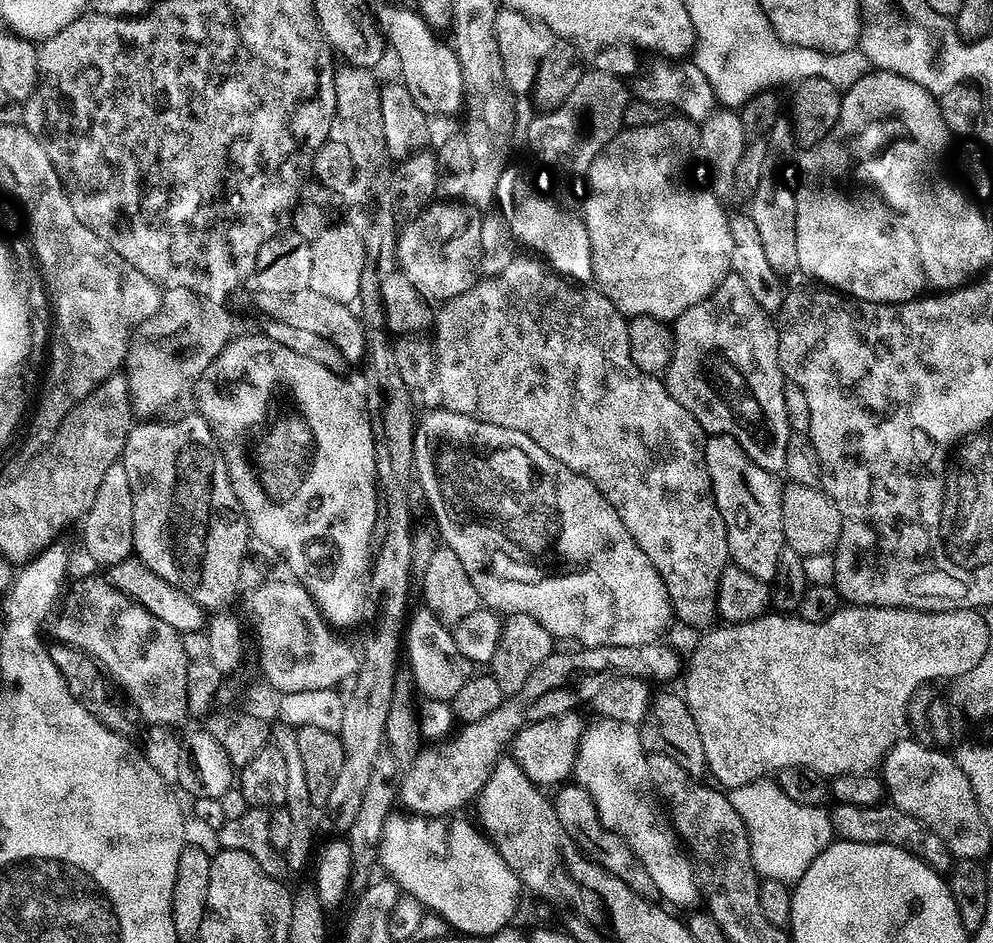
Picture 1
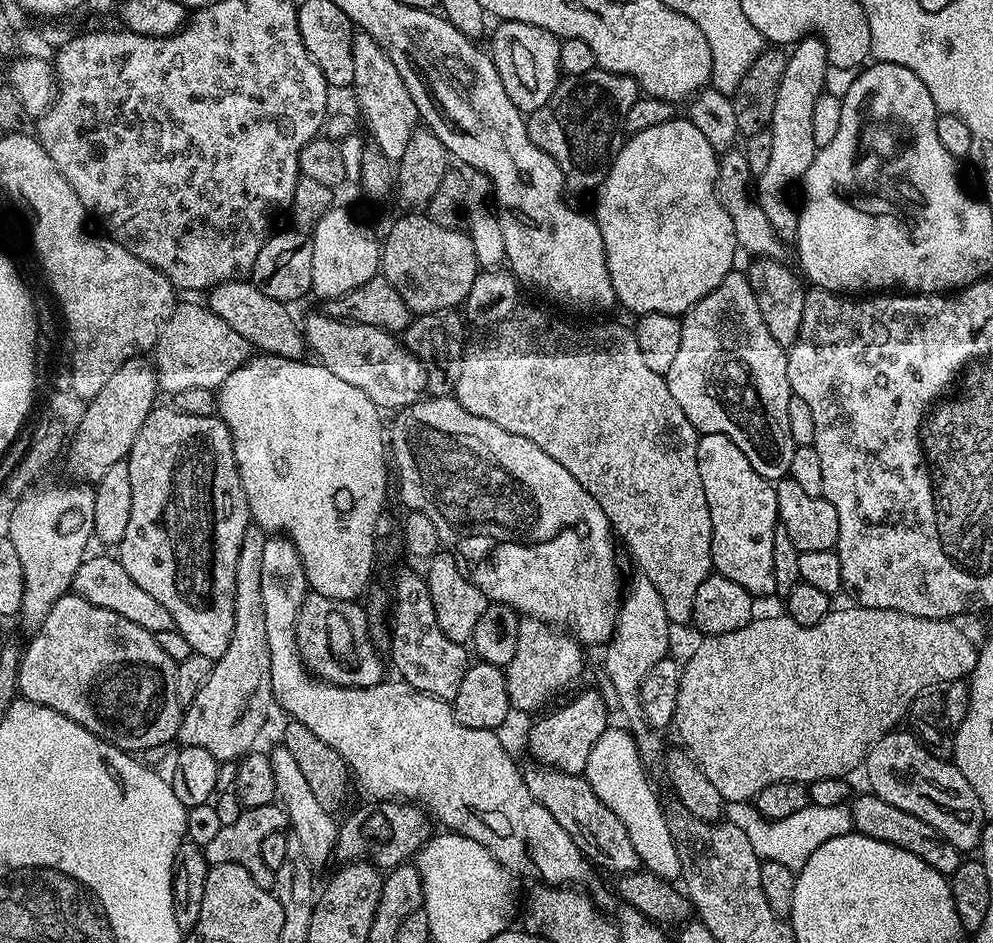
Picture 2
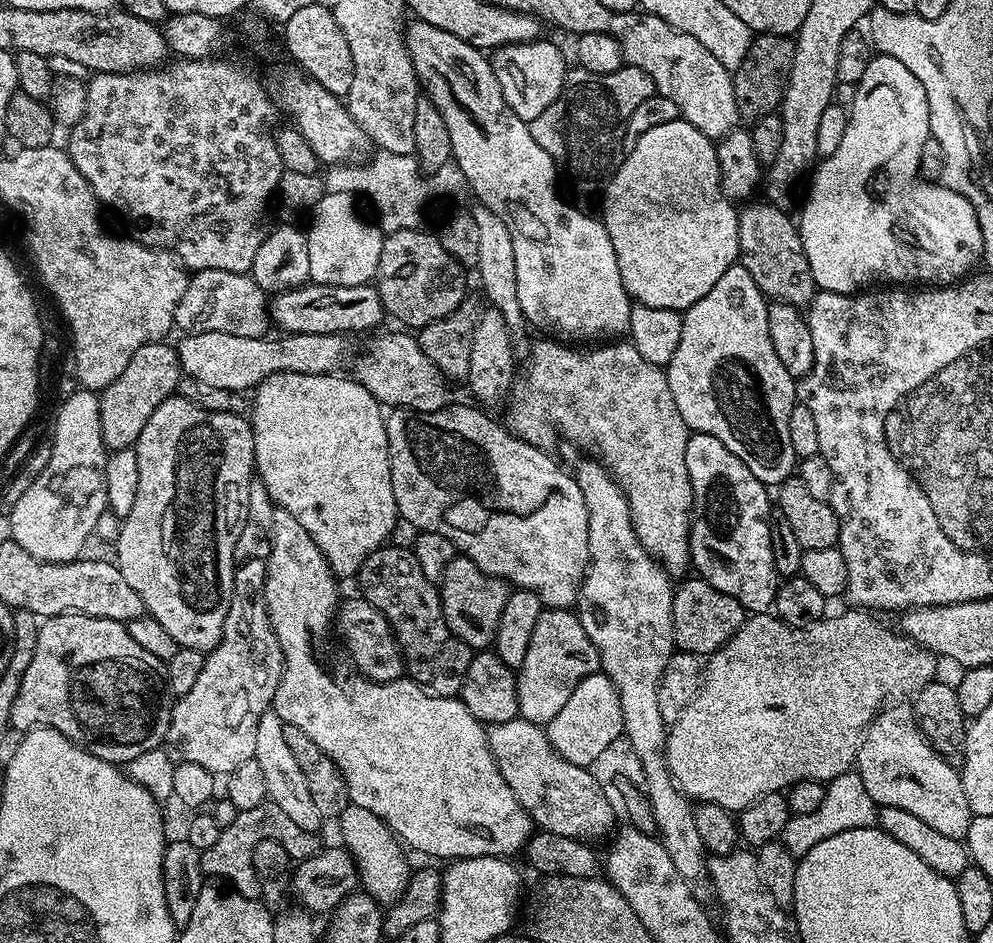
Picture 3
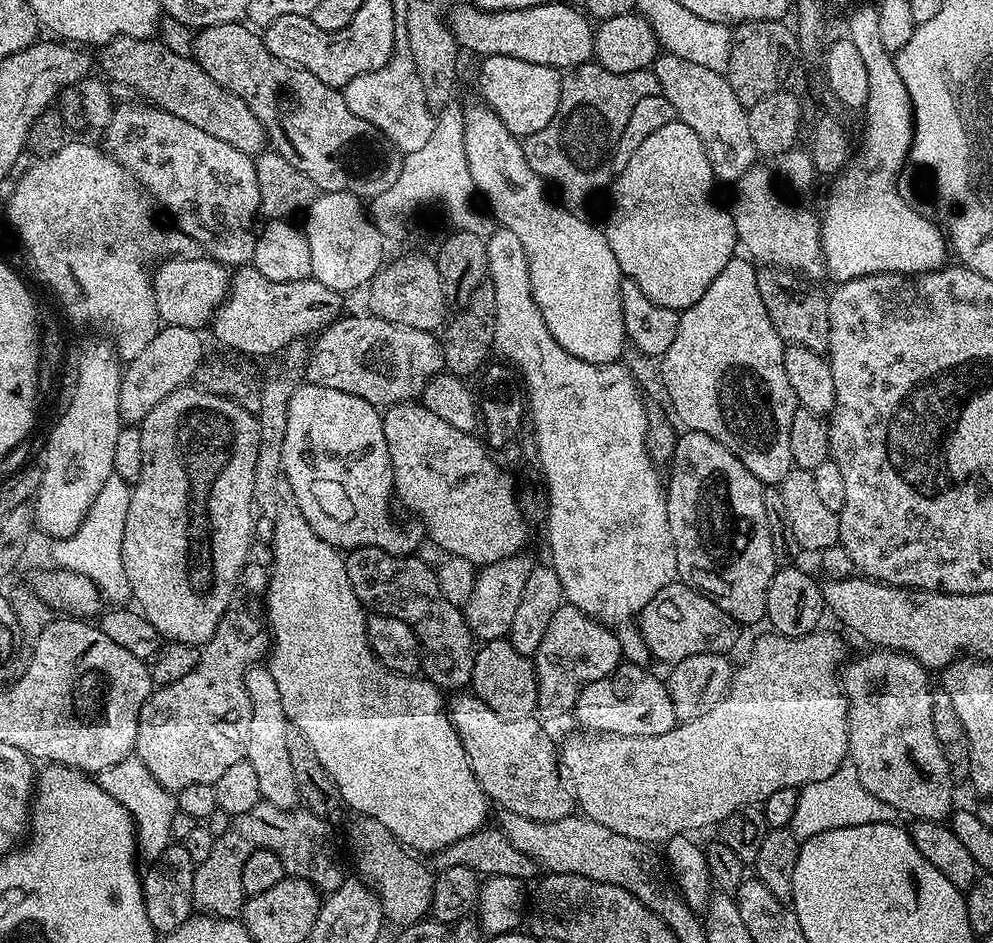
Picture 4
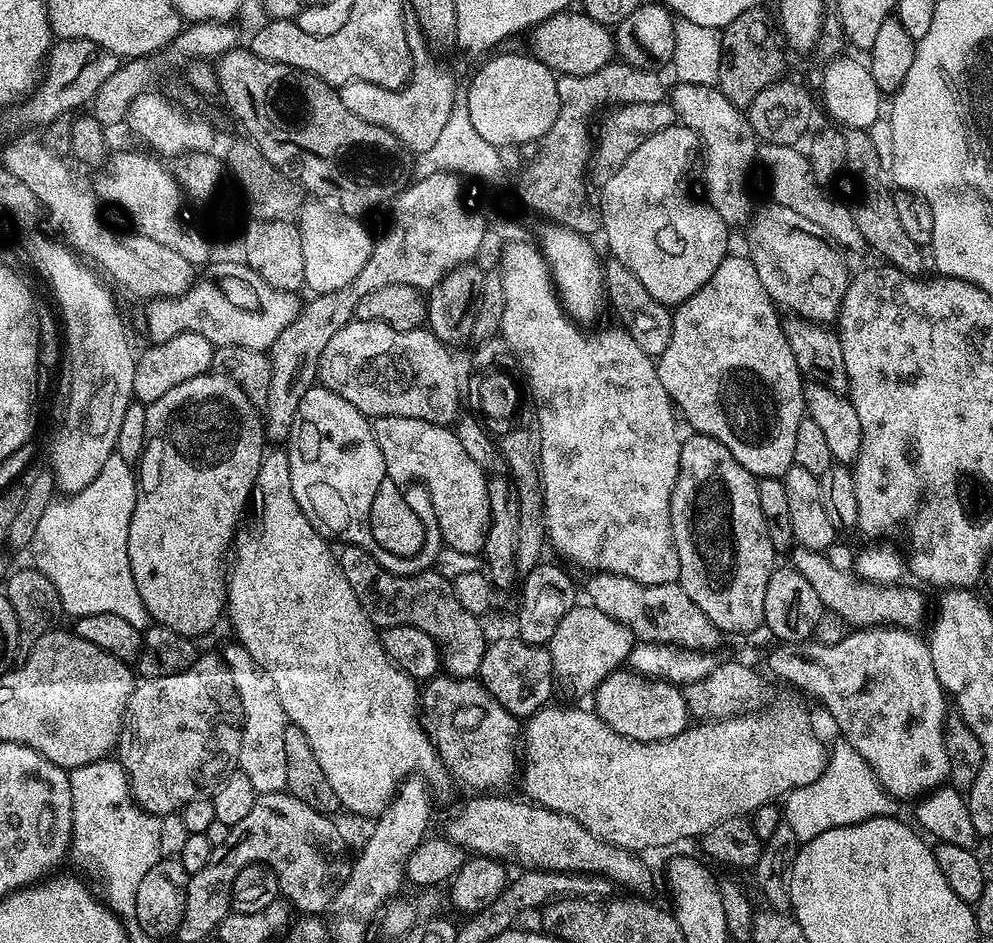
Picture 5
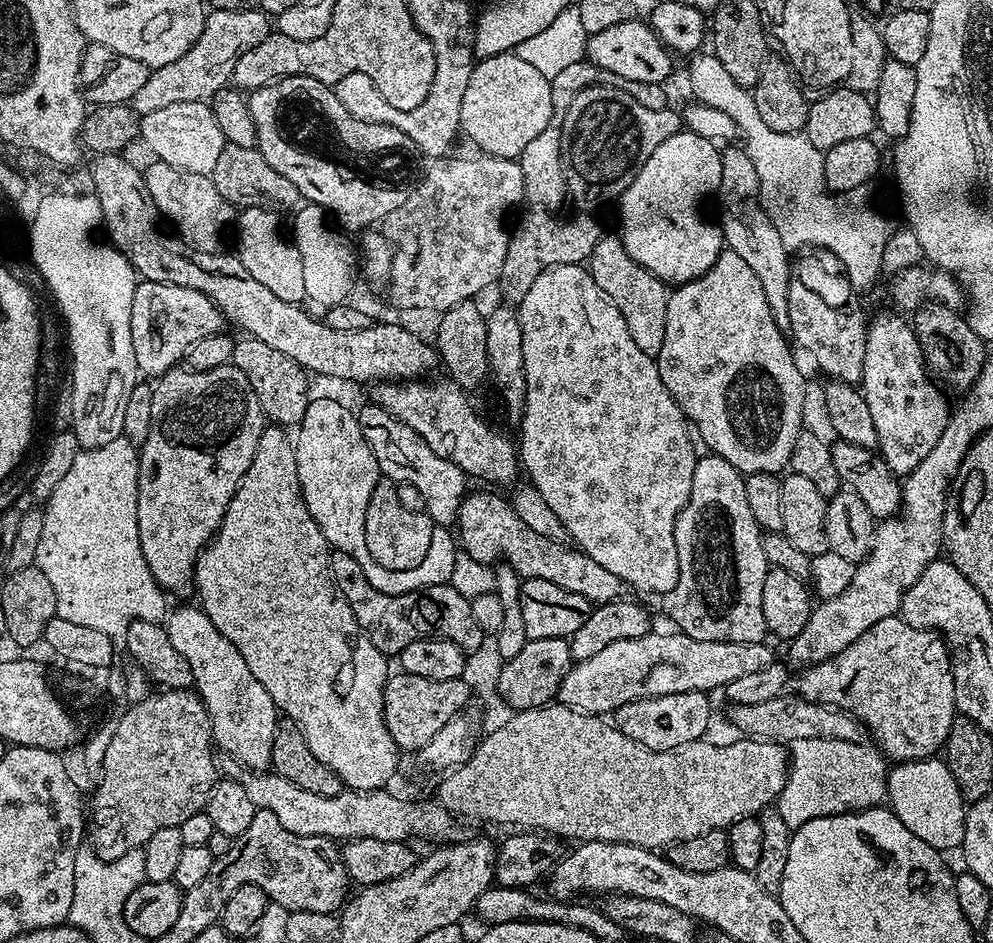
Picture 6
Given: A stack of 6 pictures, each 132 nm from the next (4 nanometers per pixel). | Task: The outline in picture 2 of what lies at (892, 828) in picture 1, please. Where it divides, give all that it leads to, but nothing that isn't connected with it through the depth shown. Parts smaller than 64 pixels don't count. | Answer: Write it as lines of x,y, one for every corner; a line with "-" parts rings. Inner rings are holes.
871,791
864,793
851,801
852,826
859,835
866,838
874,838
878,842
886,842
890,846
898,846
926,862
926,866
934,866
942,875
952,877
954,870
958,870
962,854
934,826
922,822
922,818
914,818
914,814
906,814
906,810
898,810
898,806
890,806
882,798
872,795

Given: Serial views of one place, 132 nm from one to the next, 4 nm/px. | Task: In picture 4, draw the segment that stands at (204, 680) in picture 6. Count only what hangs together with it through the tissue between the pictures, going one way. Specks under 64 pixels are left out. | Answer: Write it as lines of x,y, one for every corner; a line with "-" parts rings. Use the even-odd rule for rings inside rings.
267,666
249,668
244,681
252,703
246,759
250,762
250,766
254,766
257,774
261,801
278,806
282,810
293,810
300,804
300,795
286,747
286,730
290,725
286,718
286,710
282,710
282,697
278,694
278,682
274,682
274,674

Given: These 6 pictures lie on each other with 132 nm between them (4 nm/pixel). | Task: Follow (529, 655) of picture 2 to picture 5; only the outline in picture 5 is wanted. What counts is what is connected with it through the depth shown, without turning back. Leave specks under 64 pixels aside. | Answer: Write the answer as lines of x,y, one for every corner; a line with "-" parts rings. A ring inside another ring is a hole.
577,604
559,622
554,637
548,643
553,681
559,695
561,692
570,702
584,696
591,697
597,686
627,661
635,645
636,639
629,627
592,605

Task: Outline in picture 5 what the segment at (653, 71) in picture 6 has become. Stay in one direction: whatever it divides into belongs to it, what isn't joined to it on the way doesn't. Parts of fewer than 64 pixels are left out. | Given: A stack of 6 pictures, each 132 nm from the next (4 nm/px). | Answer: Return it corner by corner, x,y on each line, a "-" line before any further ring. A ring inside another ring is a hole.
565,10
546,18
537,28
531,29
531,36
536,59
560,76
594,74
602,70
602,66
613,63
618,52
613,29
594,22
594,18
582,10

